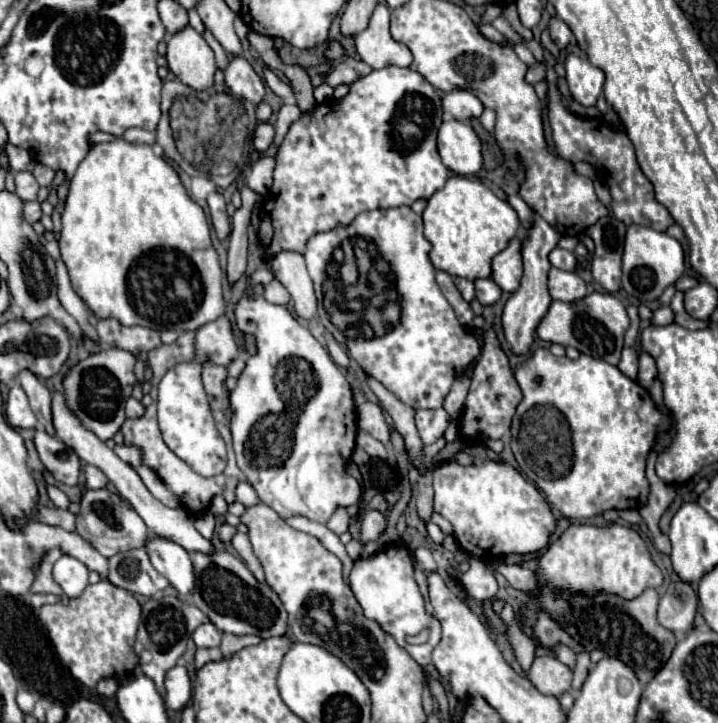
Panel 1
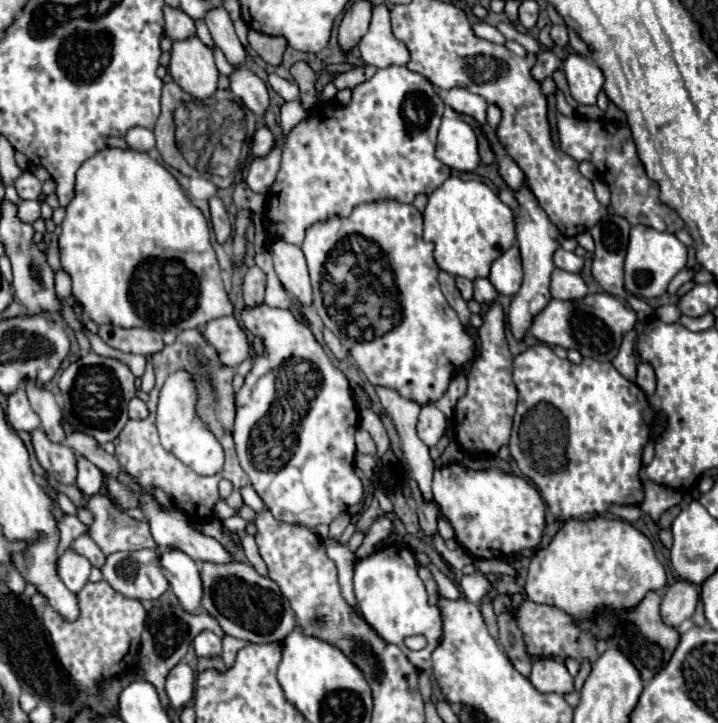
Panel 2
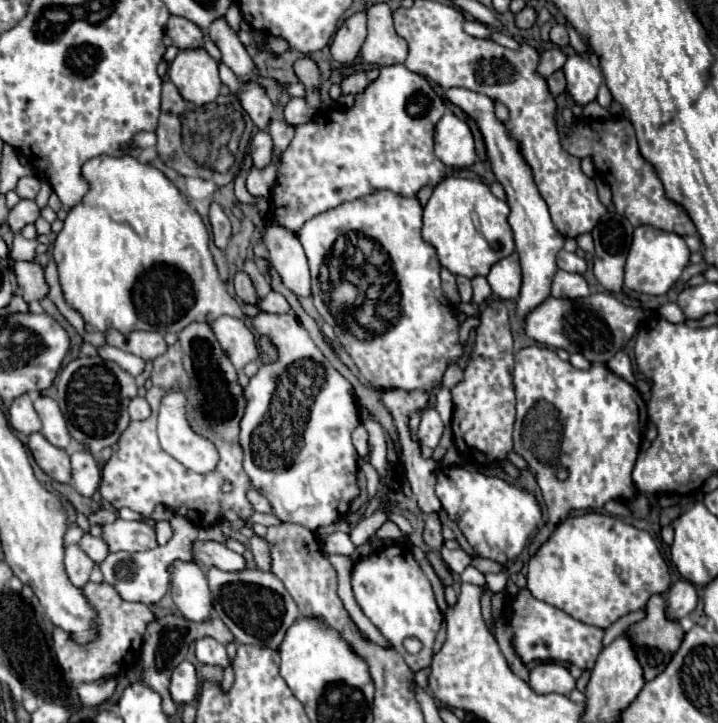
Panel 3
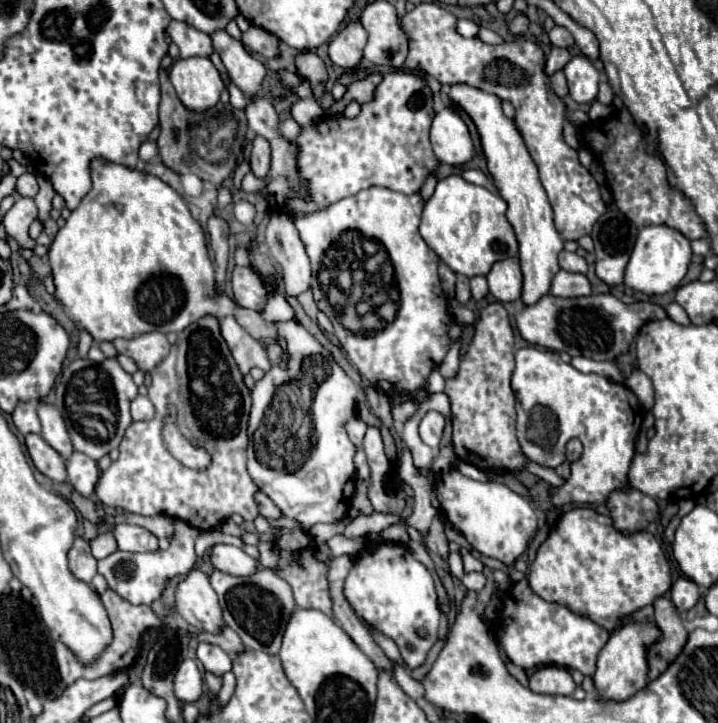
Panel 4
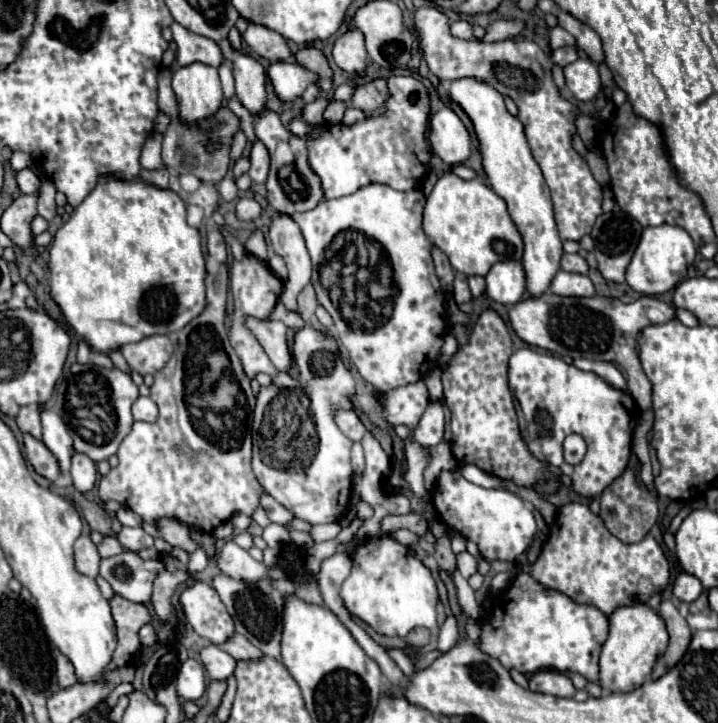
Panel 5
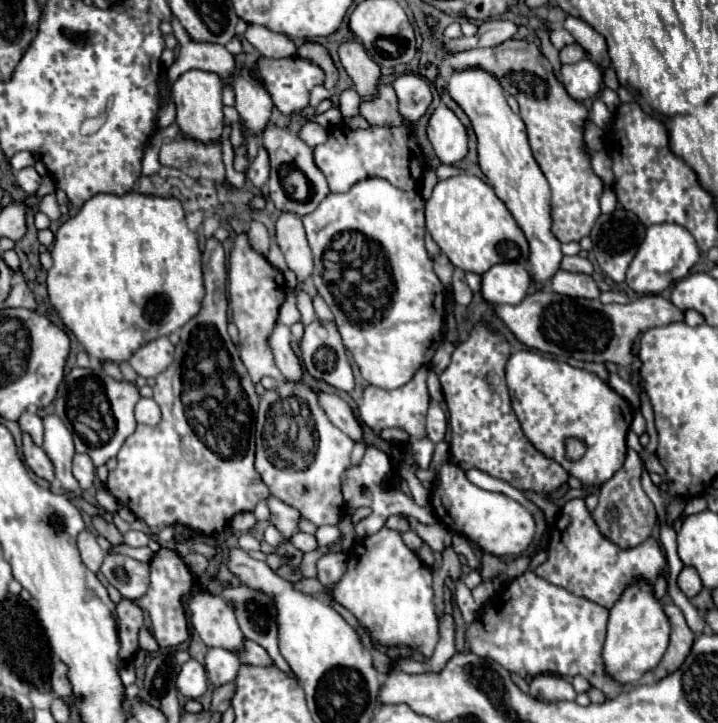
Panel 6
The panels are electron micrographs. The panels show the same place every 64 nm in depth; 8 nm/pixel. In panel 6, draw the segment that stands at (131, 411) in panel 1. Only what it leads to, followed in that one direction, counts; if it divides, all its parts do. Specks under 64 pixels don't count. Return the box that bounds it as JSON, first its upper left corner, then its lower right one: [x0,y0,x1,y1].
[134,398,162,426]

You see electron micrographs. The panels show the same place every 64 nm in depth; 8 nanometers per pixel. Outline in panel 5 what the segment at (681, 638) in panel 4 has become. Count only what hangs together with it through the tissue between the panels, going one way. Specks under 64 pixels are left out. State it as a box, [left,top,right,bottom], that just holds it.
[652,600,692,680]

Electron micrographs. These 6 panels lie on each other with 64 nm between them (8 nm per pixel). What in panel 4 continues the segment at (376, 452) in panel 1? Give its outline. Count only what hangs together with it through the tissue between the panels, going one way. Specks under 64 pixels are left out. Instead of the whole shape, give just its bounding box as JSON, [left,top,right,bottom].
[346,418,366,446]

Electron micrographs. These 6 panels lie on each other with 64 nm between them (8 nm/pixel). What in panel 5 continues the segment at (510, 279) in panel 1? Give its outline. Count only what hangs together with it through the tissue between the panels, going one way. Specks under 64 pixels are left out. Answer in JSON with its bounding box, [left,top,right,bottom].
[486,260,526,304]

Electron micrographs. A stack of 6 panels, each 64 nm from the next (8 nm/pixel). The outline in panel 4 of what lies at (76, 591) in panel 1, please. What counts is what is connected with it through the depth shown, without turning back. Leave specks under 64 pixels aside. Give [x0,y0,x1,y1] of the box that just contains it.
[68,538,96,582]

